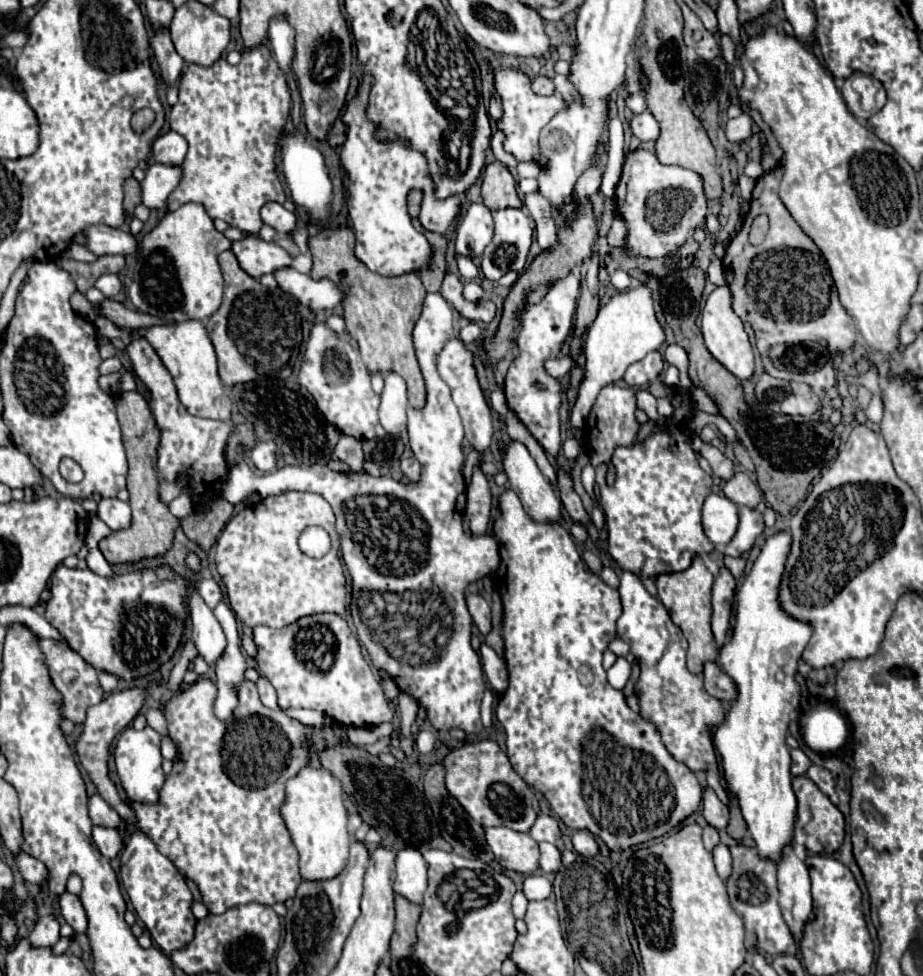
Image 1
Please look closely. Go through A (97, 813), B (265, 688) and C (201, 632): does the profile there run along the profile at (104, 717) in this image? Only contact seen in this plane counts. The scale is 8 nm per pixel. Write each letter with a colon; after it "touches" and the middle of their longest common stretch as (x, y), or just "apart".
A: touches (111, 806)
B: apart
C: apart

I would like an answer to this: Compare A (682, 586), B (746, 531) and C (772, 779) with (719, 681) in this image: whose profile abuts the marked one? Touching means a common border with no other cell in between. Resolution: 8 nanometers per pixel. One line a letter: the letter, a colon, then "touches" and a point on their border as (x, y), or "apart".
A: touches (707, 662)
B: apart
C: touches (731, 679)

